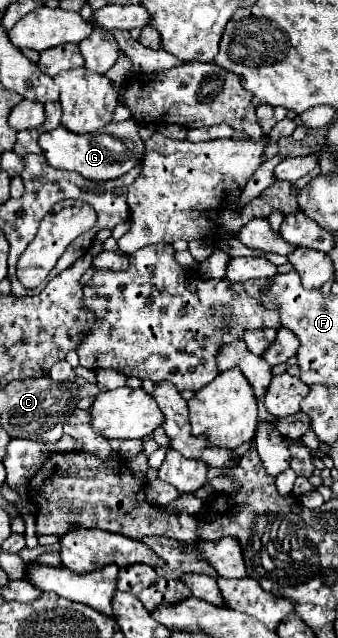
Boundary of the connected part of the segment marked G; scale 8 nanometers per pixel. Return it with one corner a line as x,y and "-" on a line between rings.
58,125
52,131
46,131
40,135
38,139
48,163
56,169
66,169
66,171
76,171
80,173
84,179
90,181
108,181
108,179
116,179
124,173
128,173
130,169
134,169
142,157
144,157
144,139
138,133
138,127
134,125
132,131
126,133
118,133
116,135
70,135
70,131
66,131
66,127

